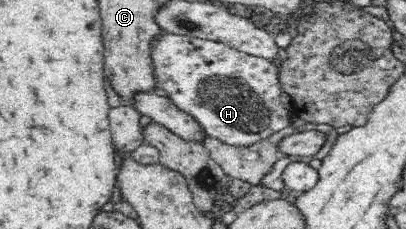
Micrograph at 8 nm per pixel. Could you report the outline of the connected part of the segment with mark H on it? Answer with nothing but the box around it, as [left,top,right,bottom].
[149,32,294,146]

